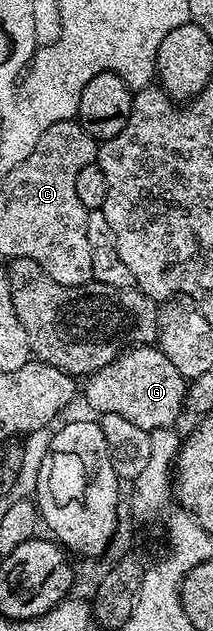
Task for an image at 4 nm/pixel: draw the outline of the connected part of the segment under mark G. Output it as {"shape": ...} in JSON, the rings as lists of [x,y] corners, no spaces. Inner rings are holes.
{"shape":[[[135,345],[123,348],[112,363],[85,378],[86,401],[98,415],[120,415],[128,423],[144,430],[168,429],[177,426],[178,416],[184,413],[187,378],[172,367],[168,355],[154,345]]]}

